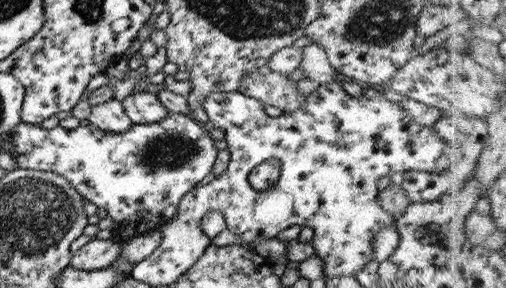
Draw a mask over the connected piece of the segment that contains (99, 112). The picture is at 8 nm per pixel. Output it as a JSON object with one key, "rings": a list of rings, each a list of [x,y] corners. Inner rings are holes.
{"rings":[[[115,98],[100,105],[92,106],[87,119],[94,127],[105,129],[110,133],[128,131],[128,128],[133,124],[125,114],[121,102]]]}

